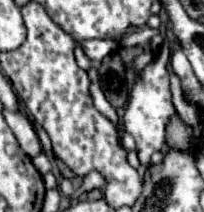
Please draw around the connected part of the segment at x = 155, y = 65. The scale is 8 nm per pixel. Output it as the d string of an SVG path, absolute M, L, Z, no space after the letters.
M168 41L161 45L154 62L144 66L134 80L134 86L130 90L130 98L126 104L124 112L124 130L134 138L136 150L138 150L138 160L144 166L150 166L150 156L164 146L164 128L168 118L176 112L170 96L170 86L168 86L168 66L171 55L171 48Z

